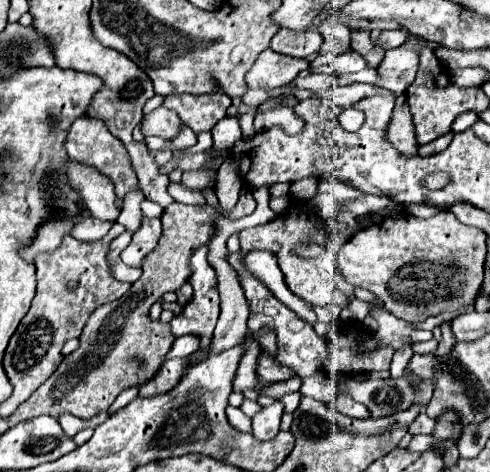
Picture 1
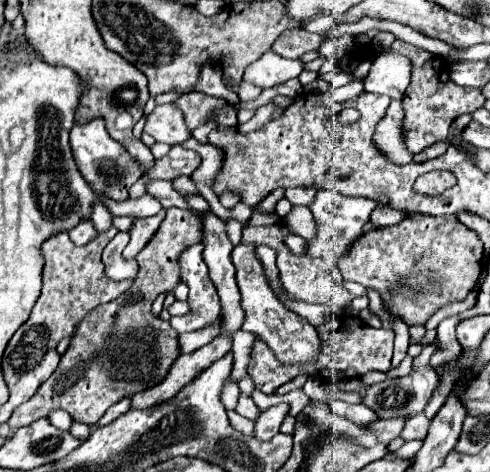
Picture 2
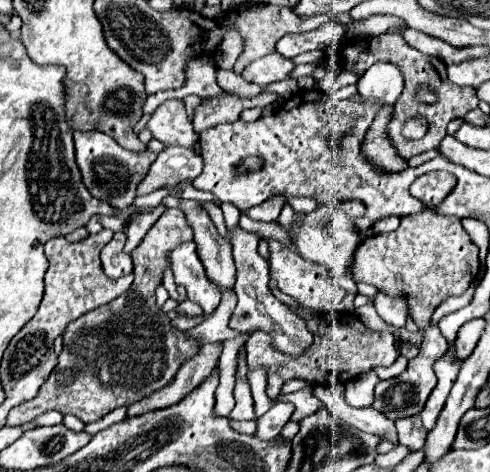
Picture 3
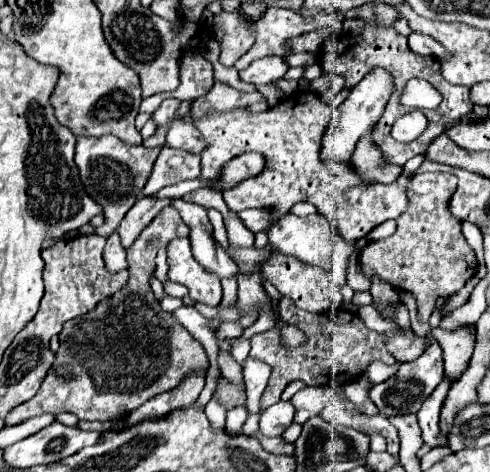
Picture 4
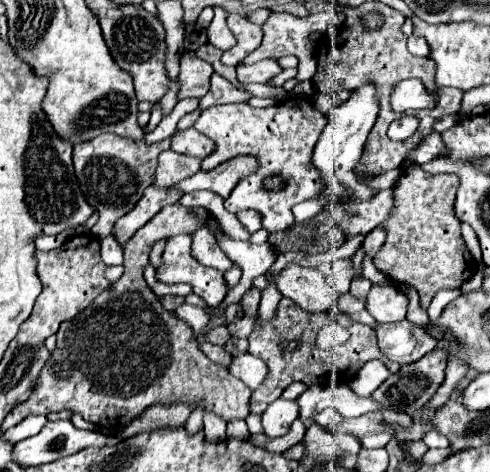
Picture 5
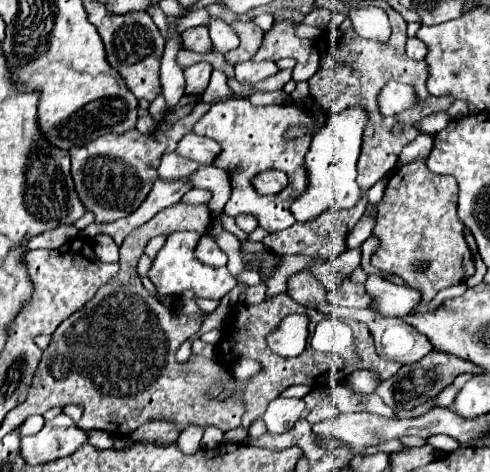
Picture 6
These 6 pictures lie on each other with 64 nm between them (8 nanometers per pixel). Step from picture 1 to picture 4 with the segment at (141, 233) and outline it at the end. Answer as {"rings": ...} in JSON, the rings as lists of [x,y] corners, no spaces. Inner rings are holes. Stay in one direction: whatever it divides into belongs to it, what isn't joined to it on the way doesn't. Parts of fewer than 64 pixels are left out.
{"rings":[[[144,196],[140,198],[130,210],[128,214],[124,216],[122,224],[118,226],[118,234],[122,236],[122,246],[124,248],[130,248],[136,238],[140,236],[140,232],[158,216],[158,212],[162,208],[166,208],[170,204],[170,200],[154,200],[150,196]]]}

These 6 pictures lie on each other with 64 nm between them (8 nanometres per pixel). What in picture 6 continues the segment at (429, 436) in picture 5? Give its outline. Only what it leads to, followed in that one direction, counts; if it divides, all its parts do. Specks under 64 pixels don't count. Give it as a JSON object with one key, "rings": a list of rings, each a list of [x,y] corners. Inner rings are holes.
{"rings":[[[430,436],[428,444],[434,446],[434,448],[438,448],[438,450],[442,450],[442,452],[452,452],[452,450],[458,448],[456,440],[452,440],[450,436]]]}

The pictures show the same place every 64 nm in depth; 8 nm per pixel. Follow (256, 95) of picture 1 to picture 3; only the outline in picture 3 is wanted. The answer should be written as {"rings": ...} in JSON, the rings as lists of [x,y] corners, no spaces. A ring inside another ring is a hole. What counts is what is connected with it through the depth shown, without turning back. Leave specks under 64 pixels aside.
{"rings":[[[218,70],[218,84],[226,90],[226,92],[232,92],[240,98],[254,98],[262,92],[262,88],[258,84],[252,84],[252,82],[246,82],[244,78],[236,76],[232,70]]]}

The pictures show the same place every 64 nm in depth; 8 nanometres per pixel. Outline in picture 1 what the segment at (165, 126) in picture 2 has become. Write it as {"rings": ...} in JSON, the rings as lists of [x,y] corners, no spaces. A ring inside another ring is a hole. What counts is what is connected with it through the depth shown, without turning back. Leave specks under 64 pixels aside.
{"rings":[[[164,106],[146,114],[140,124],[140,130],[144,136],[162,136],[168,140],[172,140],[178,134],[178,128],[180,128],[180,118],[176,116],[176,112]]]}

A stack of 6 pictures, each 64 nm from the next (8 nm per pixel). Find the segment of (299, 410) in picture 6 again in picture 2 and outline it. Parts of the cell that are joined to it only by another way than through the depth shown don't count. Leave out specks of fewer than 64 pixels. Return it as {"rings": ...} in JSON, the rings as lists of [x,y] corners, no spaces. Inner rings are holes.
{"rings":[[[276,404],[276,406],[264,410],[254,420],[254,438],[272,440],[280,432],[280,424],[286,414],[288,414],[288,404]]]}

